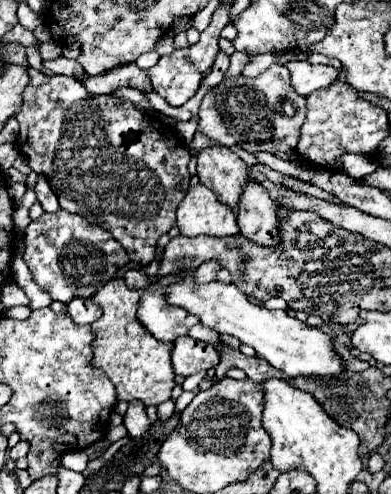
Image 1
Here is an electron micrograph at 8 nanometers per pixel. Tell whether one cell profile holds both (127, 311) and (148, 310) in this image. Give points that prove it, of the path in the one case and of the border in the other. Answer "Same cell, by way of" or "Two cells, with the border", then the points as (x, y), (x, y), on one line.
Two cells, with the border (141, 294), (137, 310), (137, 318), (139, 319), (139, 322), (145, 328), (147, 328), (147, 330), (157, 340), (160, 340), (161, 342), (173, 343)

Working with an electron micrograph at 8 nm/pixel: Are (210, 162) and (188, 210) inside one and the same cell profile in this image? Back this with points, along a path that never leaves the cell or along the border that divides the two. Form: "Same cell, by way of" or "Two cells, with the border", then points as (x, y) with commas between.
Two cells, with the border (200, 181), (206, 184), (207, 188), (211, 188), (223, 204), (228, 204), (236, 211)

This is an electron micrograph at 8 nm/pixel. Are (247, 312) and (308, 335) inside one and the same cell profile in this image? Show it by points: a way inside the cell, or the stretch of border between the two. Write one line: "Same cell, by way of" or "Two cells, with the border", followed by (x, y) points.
Same cell, by way of (305, 334)

